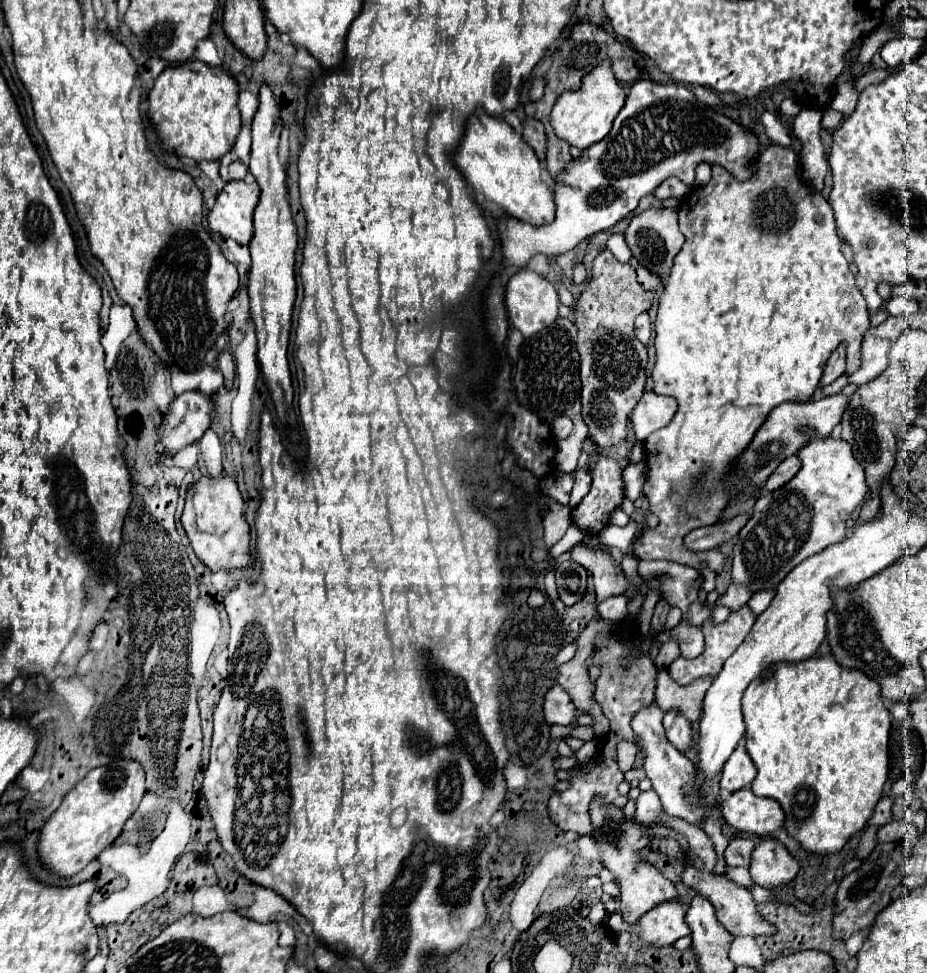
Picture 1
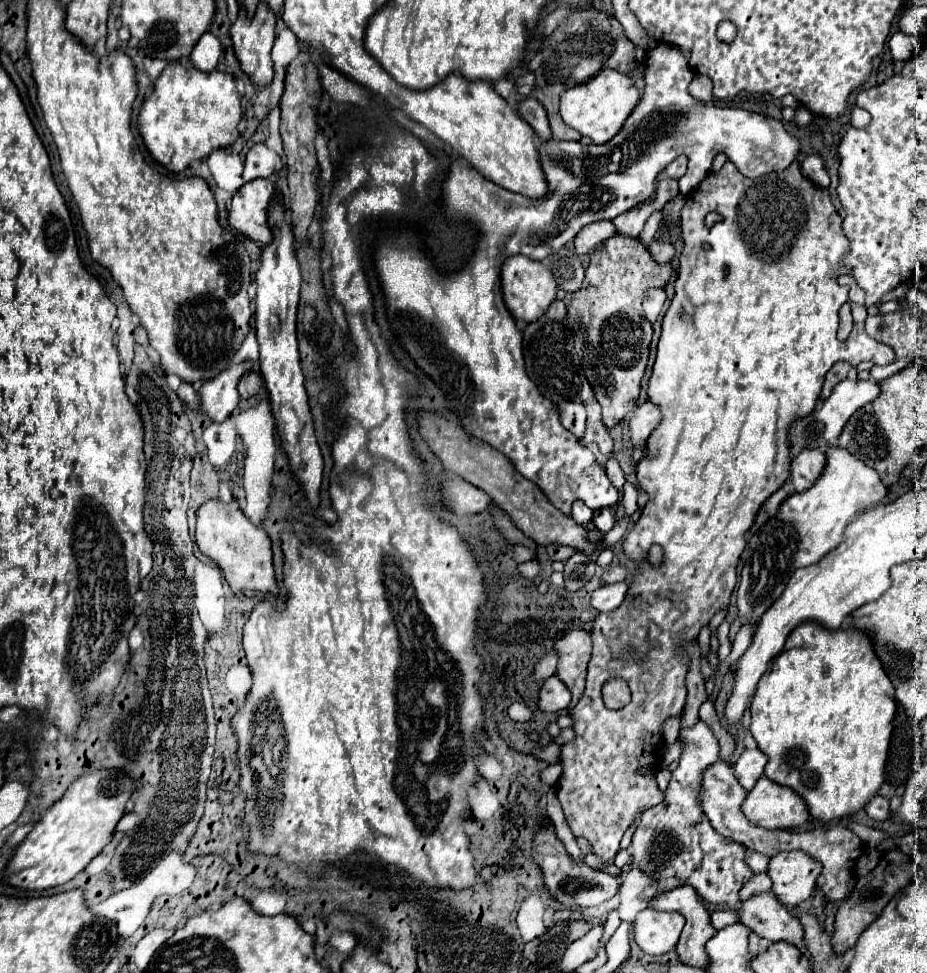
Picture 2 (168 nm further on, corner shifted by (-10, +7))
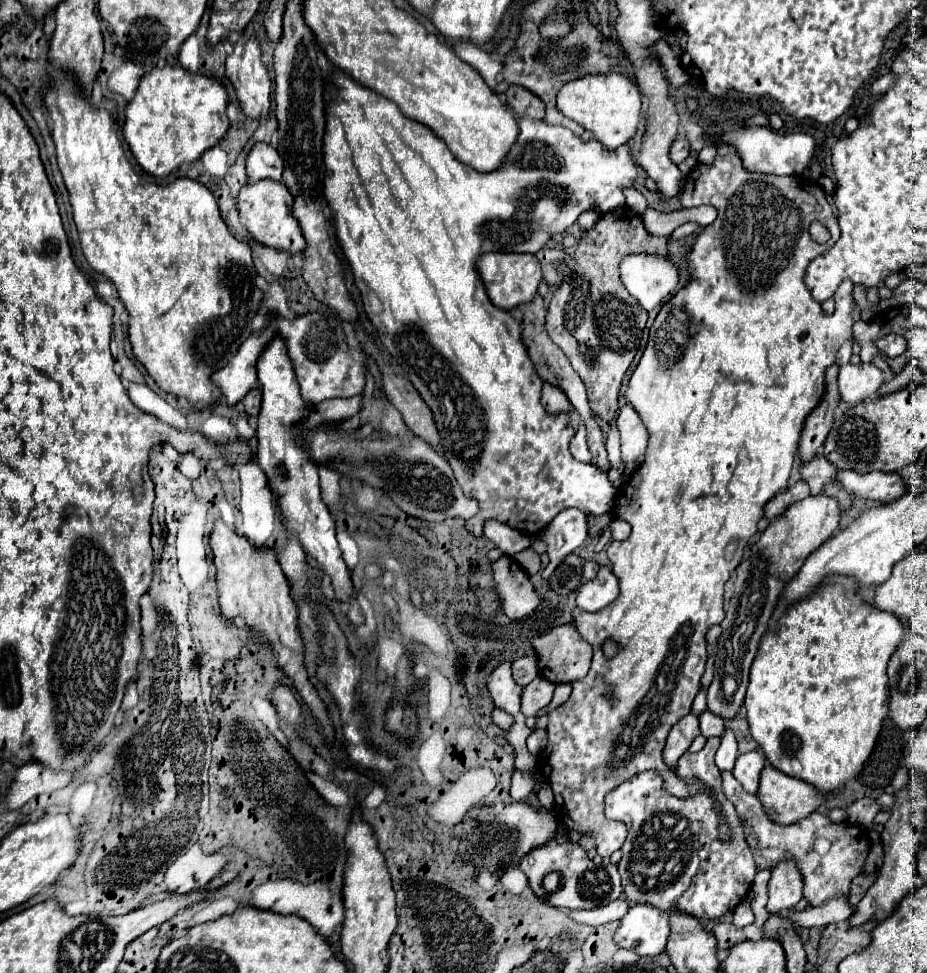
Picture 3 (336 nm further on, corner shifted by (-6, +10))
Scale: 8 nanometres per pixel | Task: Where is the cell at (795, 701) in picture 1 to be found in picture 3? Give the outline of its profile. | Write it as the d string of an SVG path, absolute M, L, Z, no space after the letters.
M831 577L829 585L825 585L825 589L817 589L817 593L813 593L813 597L805 597L797 603L791 603L785 609L785 613L769 627L769 631L765 633L765 637L759 643L757 655L751 665L747 697L745 697L745 709L747 709L747 721L751 727L751 735L759 743L759 747L765 751L769 763L773 767L777 767L779 771L783 771L785 775L807 781L809 785L813 785L815 789L821 789L825 793L835 791L837 787L855 779L859 775L859 771L863 769L865 761L869 759L873 745L877 741L877 735L881 731L881 723L887 717L887 709L889 709L887 663L889 663L889 657L895 653L897 645L901 645L903 637L905 637L905 627L901 625L901 621L893 613L881 611L881 609L865 603L861 599L861 593L857 593L857 589L853 589L853 581L849 581L849 577Z

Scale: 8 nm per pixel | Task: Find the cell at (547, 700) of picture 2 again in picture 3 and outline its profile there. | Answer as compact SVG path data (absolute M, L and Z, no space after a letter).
M543 677L533 679L527 687L523 687L521 713L525 717L535 717L535 713L539 713L551 703L553 691L555 691L555 685L551 681L543 681Z

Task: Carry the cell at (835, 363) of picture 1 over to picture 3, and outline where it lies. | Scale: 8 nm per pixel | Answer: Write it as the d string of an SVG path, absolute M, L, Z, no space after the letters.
M833 365L827 369L827 391L821 403L813 409L813 413L807 417L801 439L799 439L799 461L807 463L811 461L821 445L825 443L825 437L829 435L833 427L833 411L839 405L839 391L837 391L837 373L839 367Z

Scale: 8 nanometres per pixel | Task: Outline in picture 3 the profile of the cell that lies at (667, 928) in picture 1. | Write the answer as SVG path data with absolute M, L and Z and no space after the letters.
M633 905L621 919L613 941L617 947L635 951L641 957L663 953L669 939L669 915L651 905Z

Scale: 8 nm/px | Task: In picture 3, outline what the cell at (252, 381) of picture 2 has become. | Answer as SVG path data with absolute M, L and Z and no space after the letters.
M259 389L249 391L249 393L243 397L245 413L251 415L251 417L257 417L257 415L259 415L259 401L261 401L261 393L259 393Z

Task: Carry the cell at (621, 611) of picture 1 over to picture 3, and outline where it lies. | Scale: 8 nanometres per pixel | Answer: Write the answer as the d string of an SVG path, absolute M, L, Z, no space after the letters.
M599 567L597 577L591 581L585 581L577 589L577 607L583 611L599 611L613 603L619 595L619 583L617 577L611 573L609 567Z

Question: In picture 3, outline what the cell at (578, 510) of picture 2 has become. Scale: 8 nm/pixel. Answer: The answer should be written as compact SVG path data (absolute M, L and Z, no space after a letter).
M565 509L545 527L541 539L547 543L547 555L551 559L541 574L543 579L548 580L563 557L575 551L587 539L587 515L583 515L579 509Z

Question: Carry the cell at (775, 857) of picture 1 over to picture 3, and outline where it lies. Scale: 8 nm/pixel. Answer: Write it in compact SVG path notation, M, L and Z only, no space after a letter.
M781 861L771 871L769 879L769 913L793 909L803 899L803 877L793 861Z

